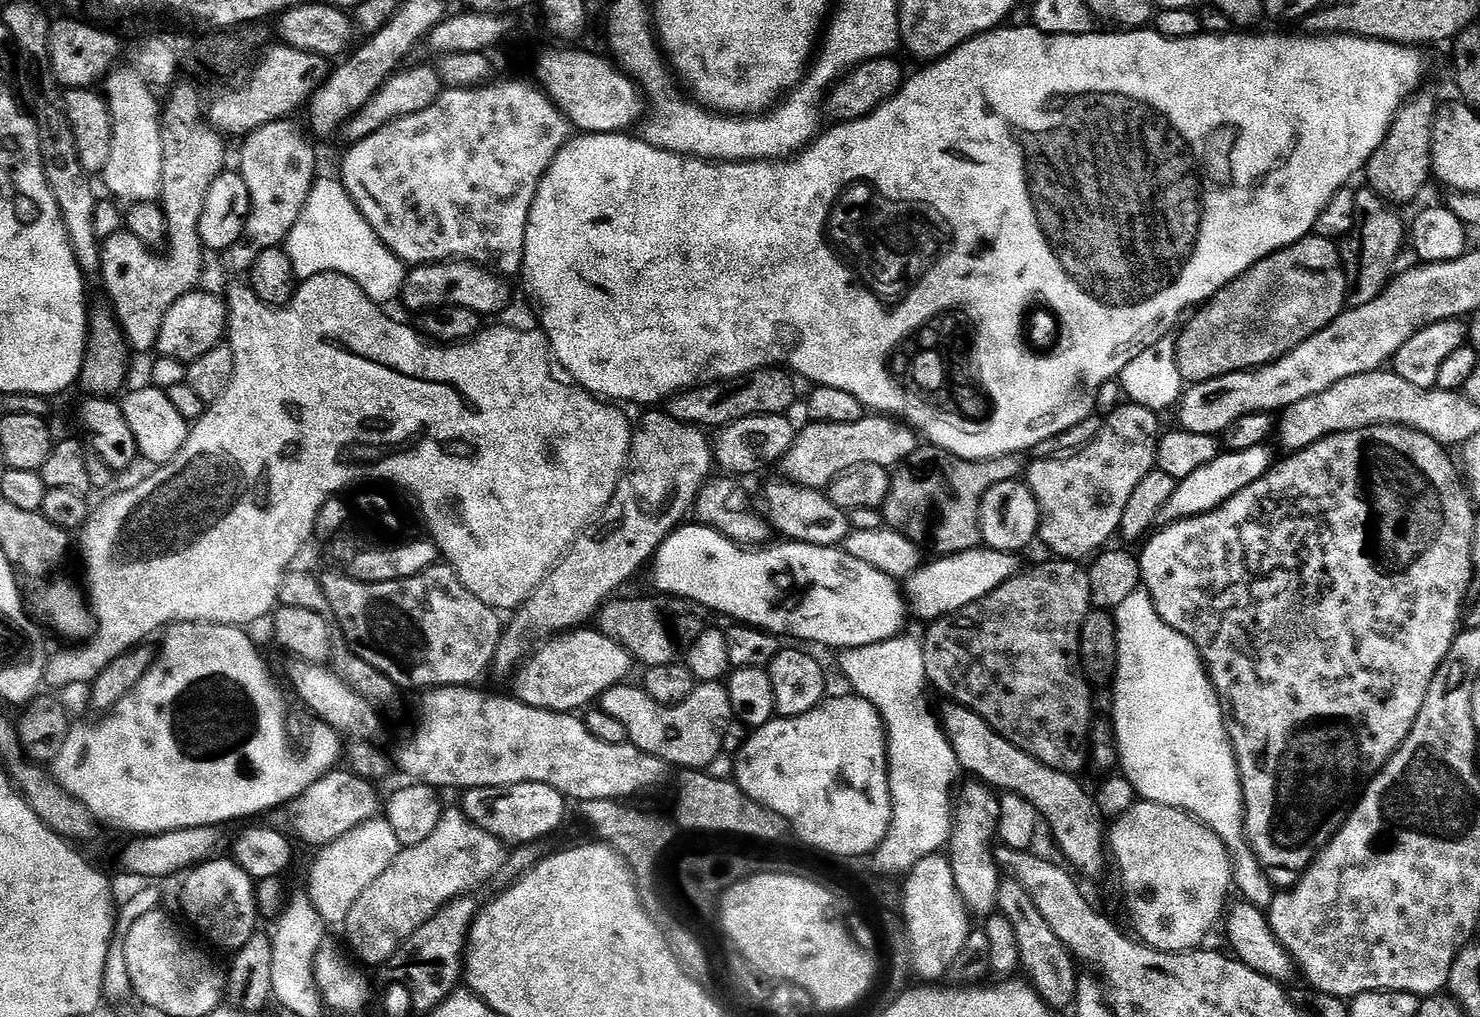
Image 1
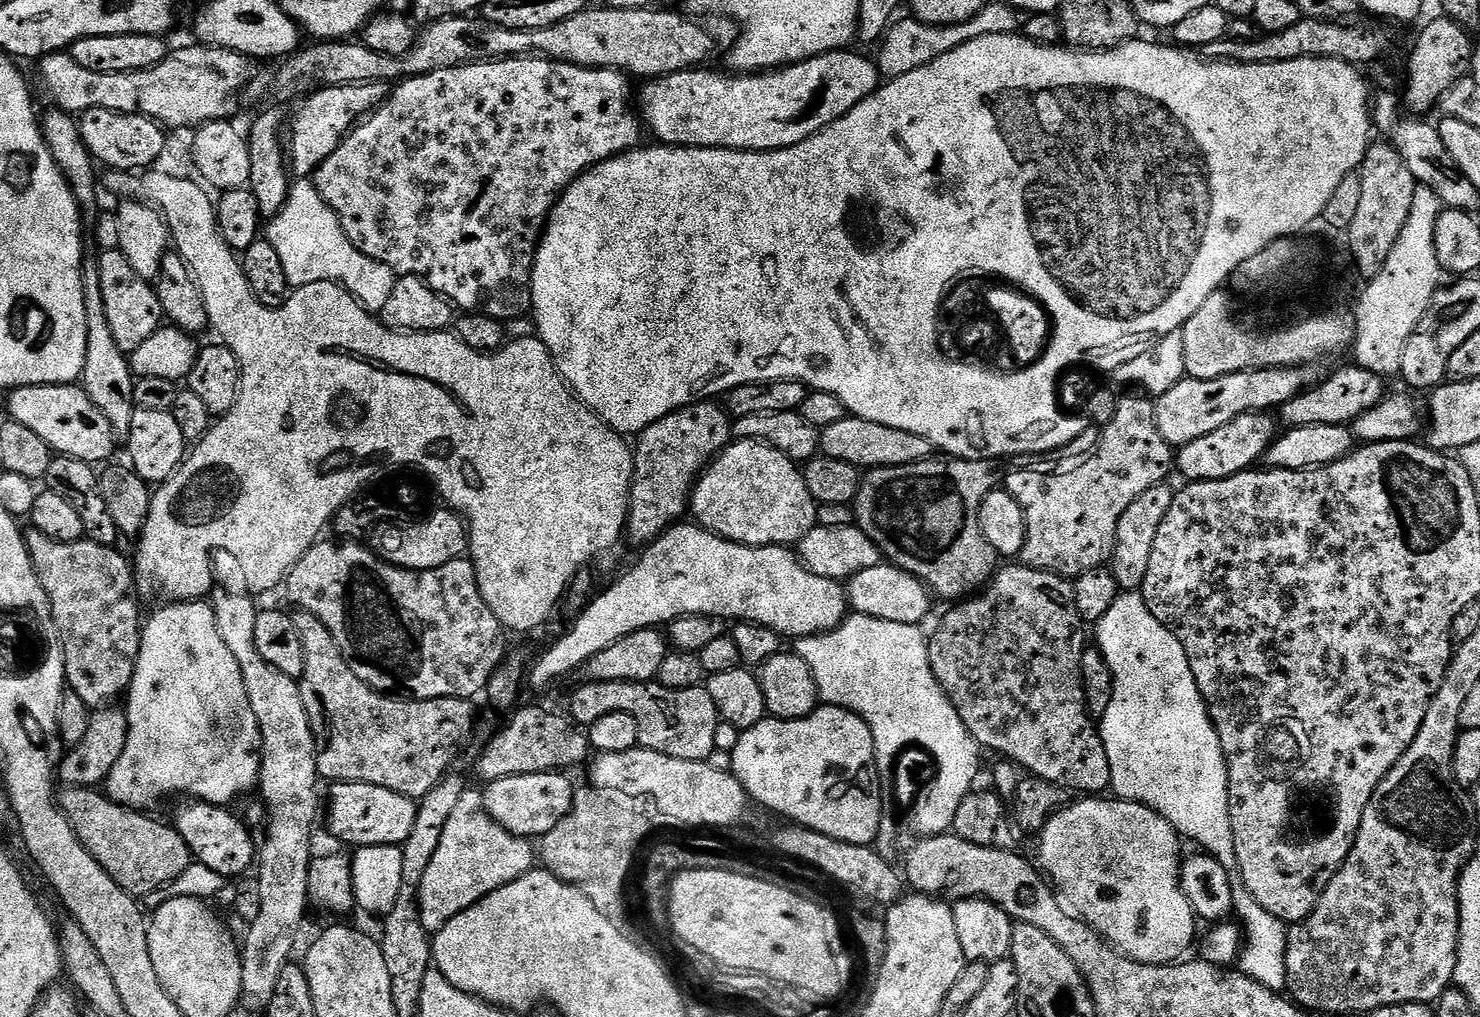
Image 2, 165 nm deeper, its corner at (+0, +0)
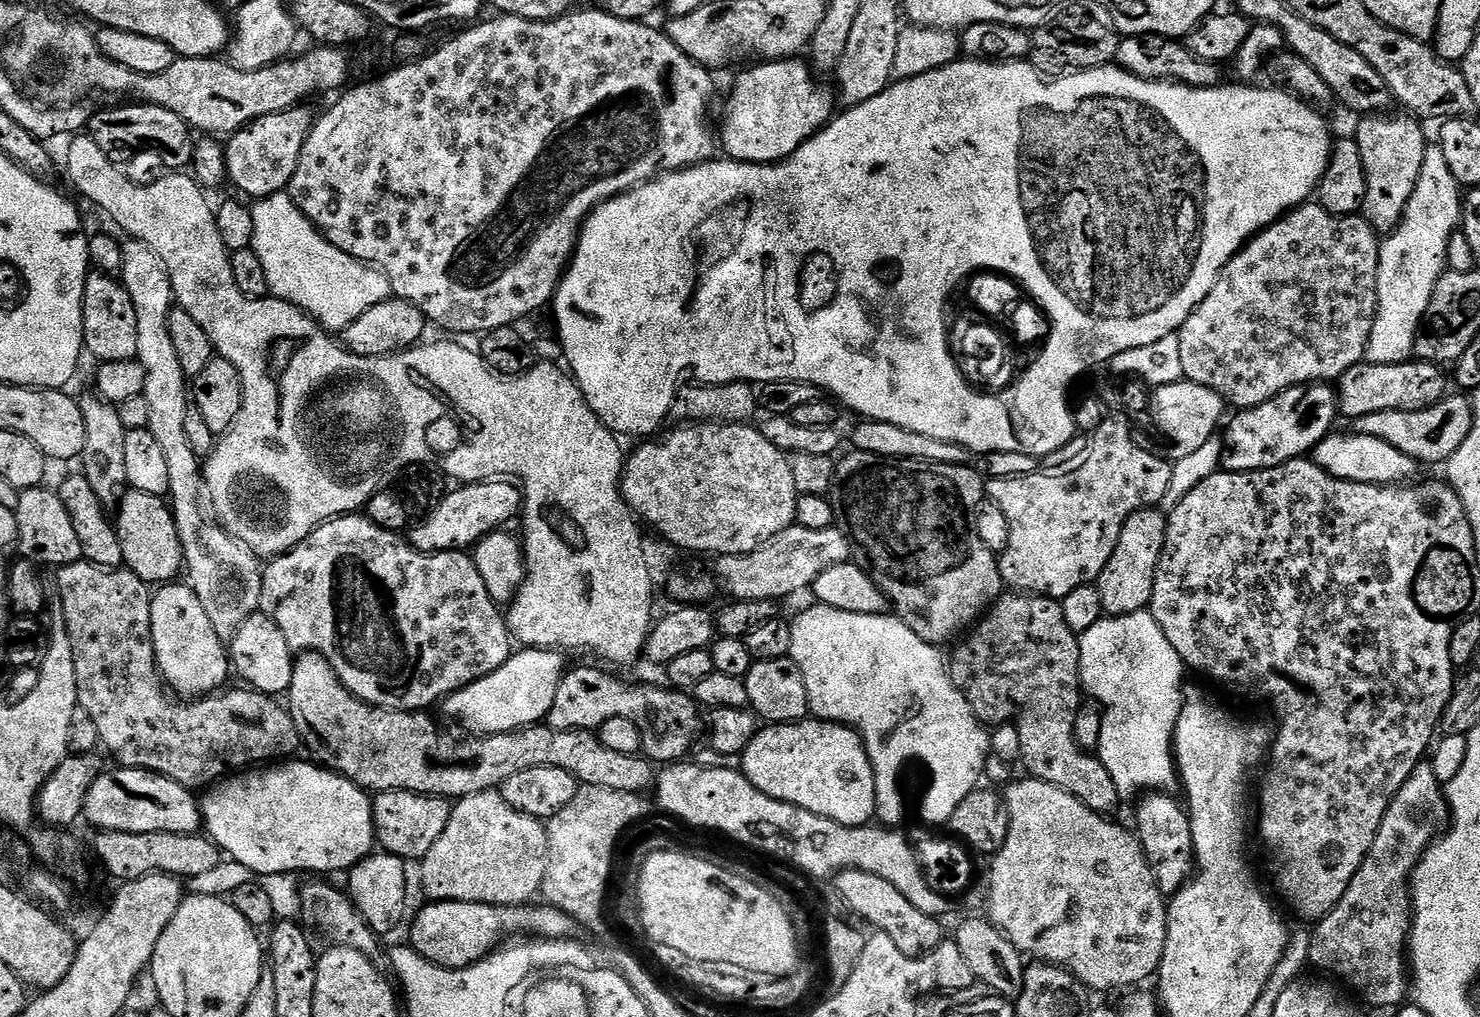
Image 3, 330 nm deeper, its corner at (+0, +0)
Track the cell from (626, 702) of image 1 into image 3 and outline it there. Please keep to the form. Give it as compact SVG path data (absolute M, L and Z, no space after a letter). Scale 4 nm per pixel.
M600 668L571 669L565 671L558 694L554 694L554 706L550 706L546 723L549 728L579 732L598 730L610 718L627 718L642 734L642 752L647 759L660 766L675 764L687 757L684 755L702 736L702 712L689 693L663 687L627 684Z

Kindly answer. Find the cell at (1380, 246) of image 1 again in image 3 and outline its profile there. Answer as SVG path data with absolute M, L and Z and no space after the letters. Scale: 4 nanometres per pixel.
M1411 114L1392 115L1365 115L1354 133L1362 164L1366 166L1366 198L1362 215L1377 234L1390 234L1400 224L1410 202L1410 194L1414 194L1414 186L1418 186L1426 147L1425 125L1417 117Z

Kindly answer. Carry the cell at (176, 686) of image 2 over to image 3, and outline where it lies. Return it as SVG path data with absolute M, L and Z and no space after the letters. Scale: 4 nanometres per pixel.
M173 582L163 585L152 597L152 637L156 651L156 665L160 667L160 675L165 684L175 695L181 698L203 698L211 696L223 689L230 677L230 652L225 641L214 634L214 626L210 626L210 618L206 618L206 610L202 610L202 602L192 593L191 587L184 582Z

